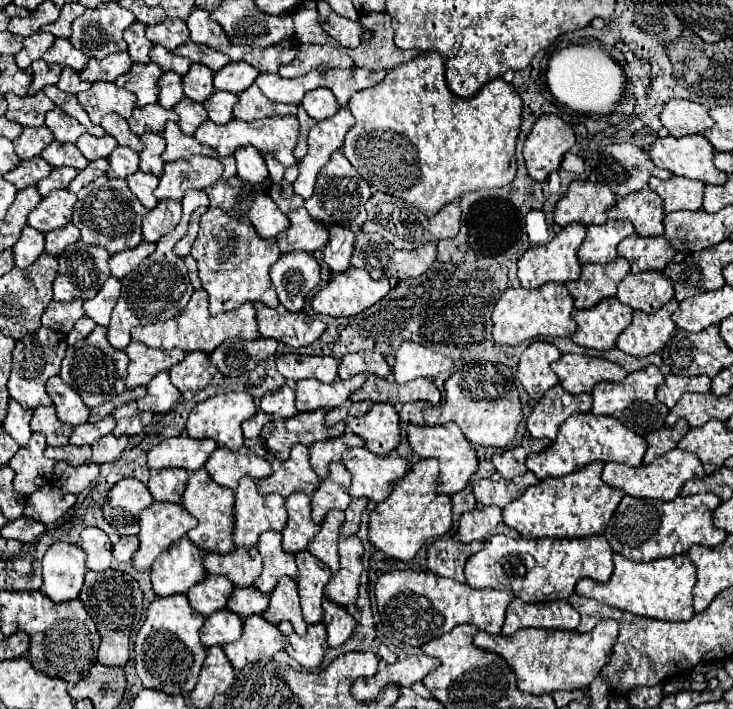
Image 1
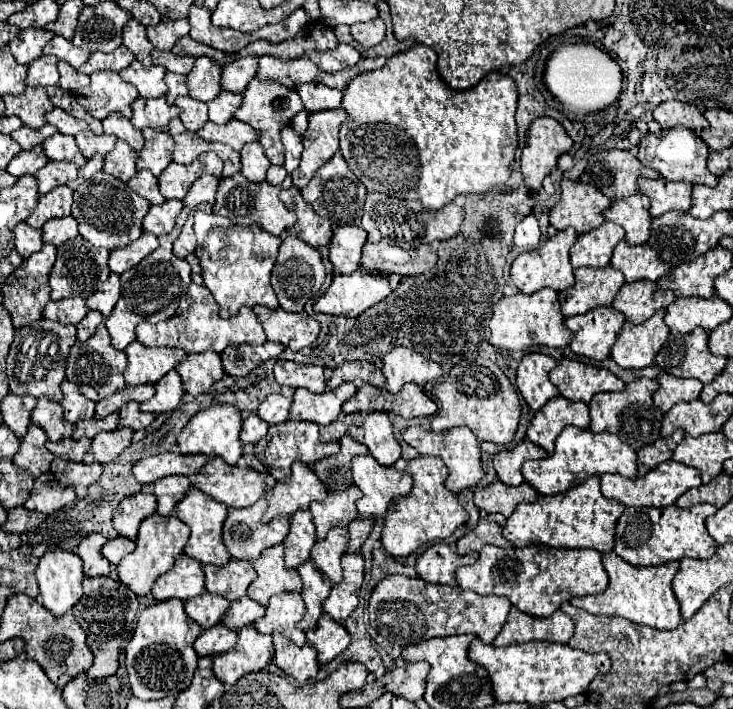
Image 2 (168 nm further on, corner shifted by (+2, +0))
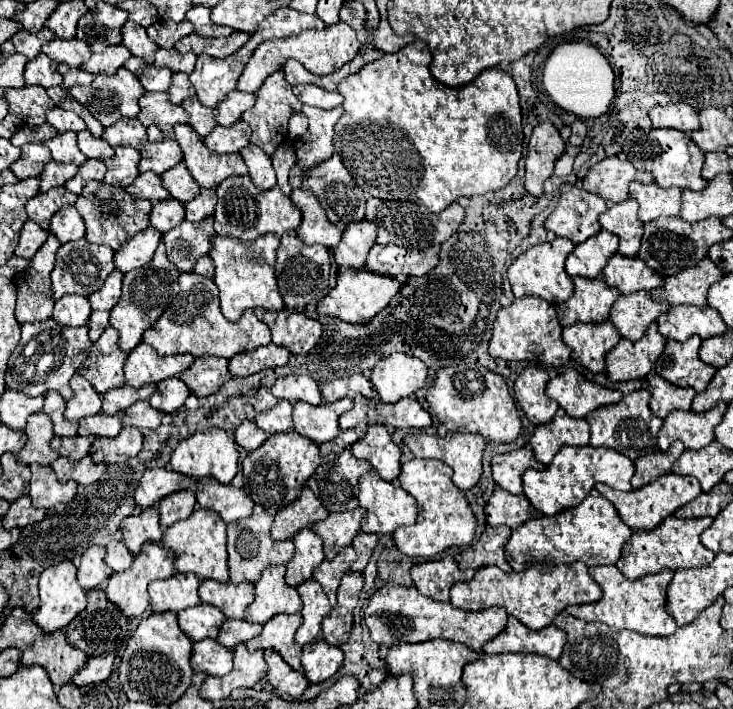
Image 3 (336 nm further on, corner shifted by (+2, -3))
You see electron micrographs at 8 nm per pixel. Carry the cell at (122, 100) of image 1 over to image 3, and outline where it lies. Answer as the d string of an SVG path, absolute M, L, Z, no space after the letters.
M120 67L116 75L106 75L106 73L100 73L94 77L94 81L88 85L88 87L70 87L68 93L80 103L84 105L104 127L112 125L114 121L122 119L122 117L136 117L140 107L138 107L138 99L144 95L144 87L142 83L138 81L136 75L132 75L128 69Z

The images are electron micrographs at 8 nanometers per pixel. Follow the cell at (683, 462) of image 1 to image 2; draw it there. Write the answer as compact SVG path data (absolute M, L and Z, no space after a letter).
M666 460L652 468L644 478L624 478L618 474L602 474L602 494L606 498L614 498L626 506L670 506L676 502L678 496L682 496L690 488L698 488L702 484L698 470L686 466L686 464L676 464L674 460Z

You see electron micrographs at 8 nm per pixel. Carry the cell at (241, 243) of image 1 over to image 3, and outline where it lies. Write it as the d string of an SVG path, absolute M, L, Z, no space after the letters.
M220 235L214 237L210 257L216 267L214 283L220 289L220 307L226 319L238 321L246 309L254 309L254 307L262 307L268 311L284 309L284 301L274 277L274 259L278 245L280 245L280 237L276 235L262 235L252 243L242 243L240 239L230 239Z

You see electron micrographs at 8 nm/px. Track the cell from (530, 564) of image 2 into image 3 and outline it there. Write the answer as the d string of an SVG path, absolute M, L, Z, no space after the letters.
M576 563L574 567L552 567L552 569L538 569L530 567L520 573L504 573L498 567L484 567L478 569L470 583L456 583L450 591L450 603L464 611L484 611L490 607L504 607L508 615L516 617L532 631L540 631L542 627L550 625L552 619L564 611L568 605L584 605L594 603L600 599L600 587L590 581L588 567Z

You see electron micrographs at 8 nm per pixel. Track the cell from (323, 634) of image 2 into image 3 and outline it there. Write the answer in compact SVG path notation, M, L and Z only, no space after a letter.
M316 639L302 651L302 673L306 673L308 683L322 683L340 669L342 659L344 655L338 647Z

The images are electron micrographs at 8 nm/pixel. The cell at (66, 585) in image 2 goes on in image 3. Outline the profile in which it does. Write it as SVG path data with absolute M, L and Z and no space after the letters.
M72 561L48 567L40 575L40 607L32 615L44 633L66 629L86 607L86 593L76 581Z

